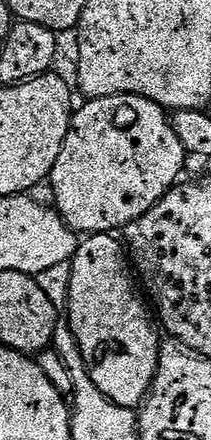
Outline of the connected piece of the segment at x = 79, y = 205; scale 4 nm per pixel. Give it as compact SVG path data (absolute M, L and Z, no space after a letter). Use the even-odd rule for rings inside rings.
M117 94L91 98L83 103L79 110L77 107L73 111L70 131L48 179L48 187L54 193L52 202L65 224L79 236L118 232L140 220L140 216L147 214L183 177L188 155L167 111L144 96Z

